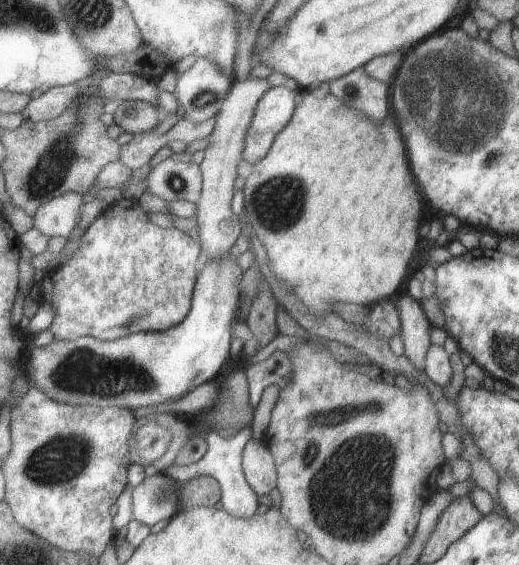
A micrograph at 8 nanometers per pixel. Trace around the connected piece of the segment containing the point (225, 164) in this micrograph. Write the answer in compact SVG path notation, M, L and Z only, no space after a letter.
M252 76L242 83L235 80L232 82L231 89L227 97L225 97L225 101L221 104L220 112L215 115L217 123L215 123L213 133L208 135L209 145L207 145L207 148L204 150L204 160L200 164L202 171L202 190L200 200L196 204L196 219L199 223L198 241L204 247L207 247L206 254L204 254L204 250L202 250L203 258L219 259L219 257L225 257L235 246L237 237L243 232L240 216L235 215L235 213L231 211L231 199L233 199L233 194L235 193L237 173L241 170L241 166L243 165L243 143L245 143L245 137L248 135L248 128L251 126L255 108L259 100L269 89L271 89L271 86L267 78L260 76Z

